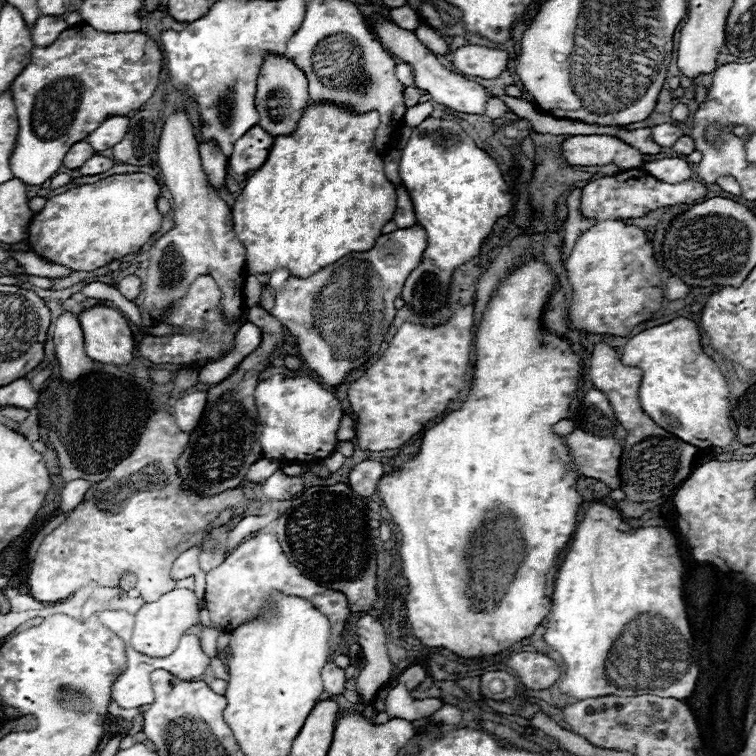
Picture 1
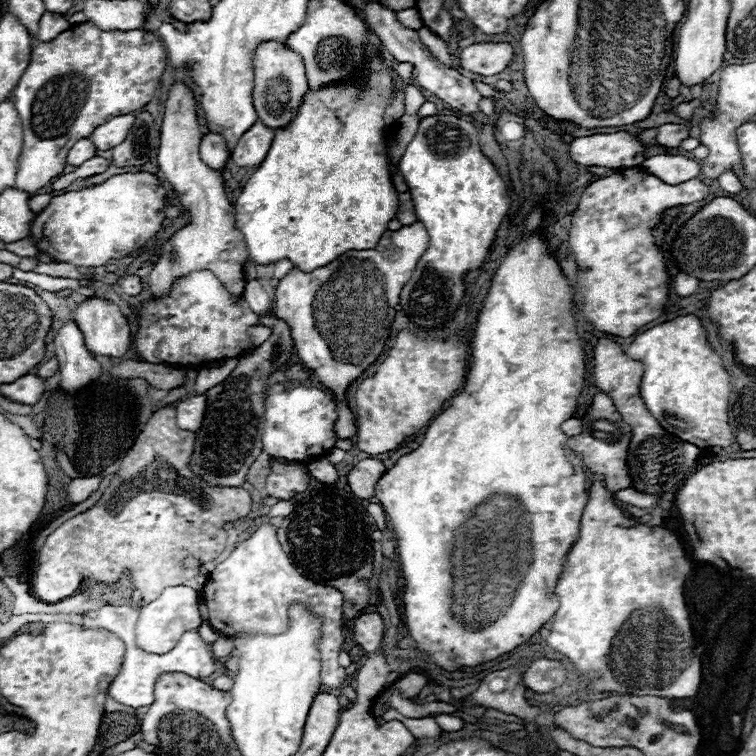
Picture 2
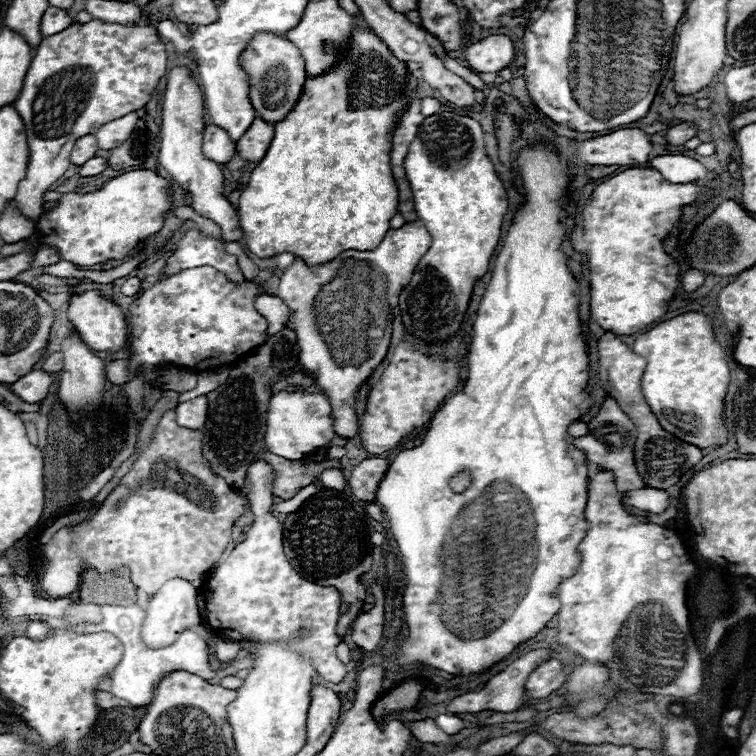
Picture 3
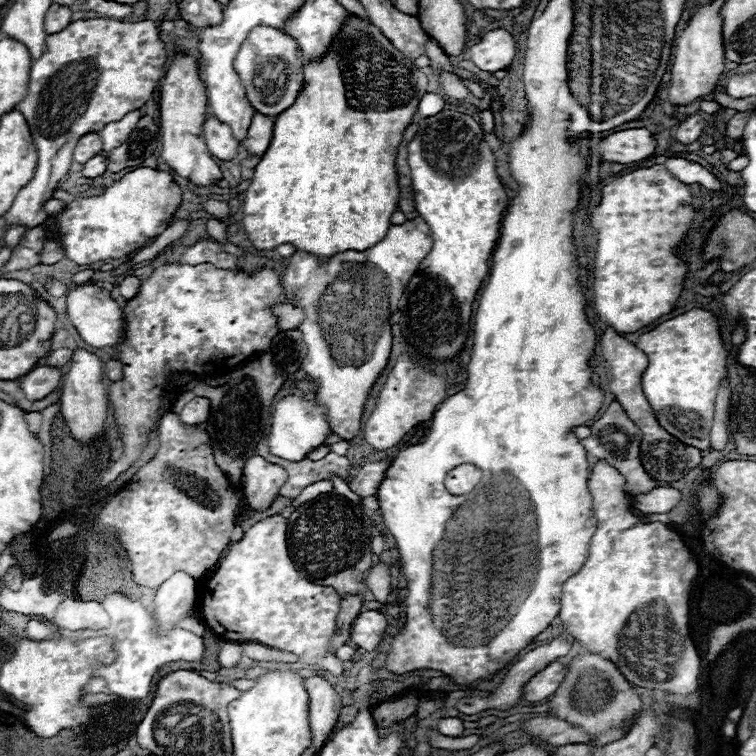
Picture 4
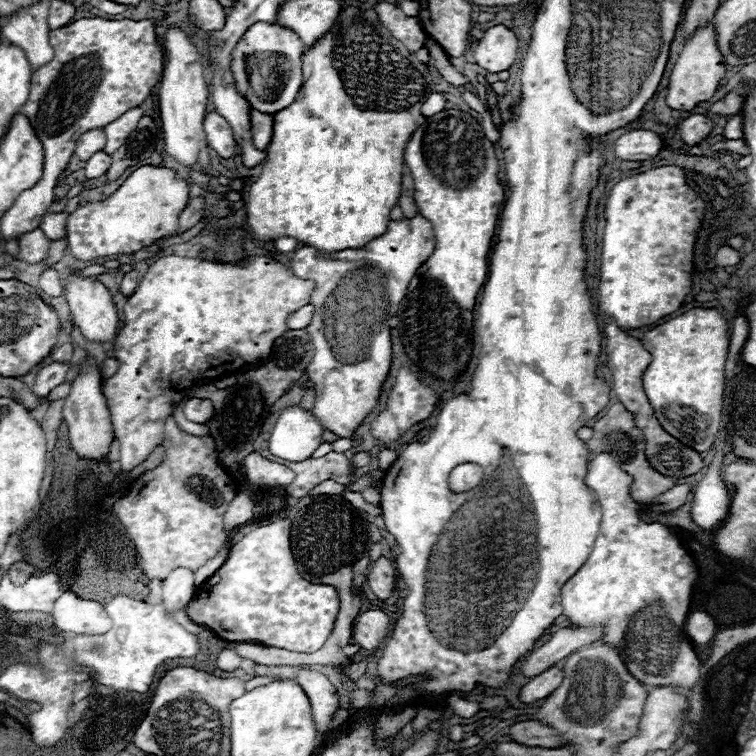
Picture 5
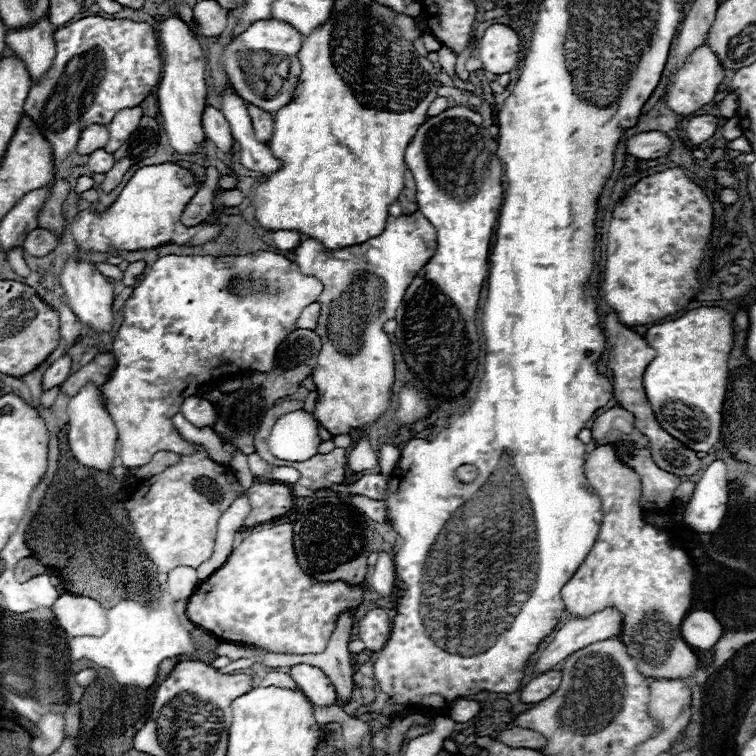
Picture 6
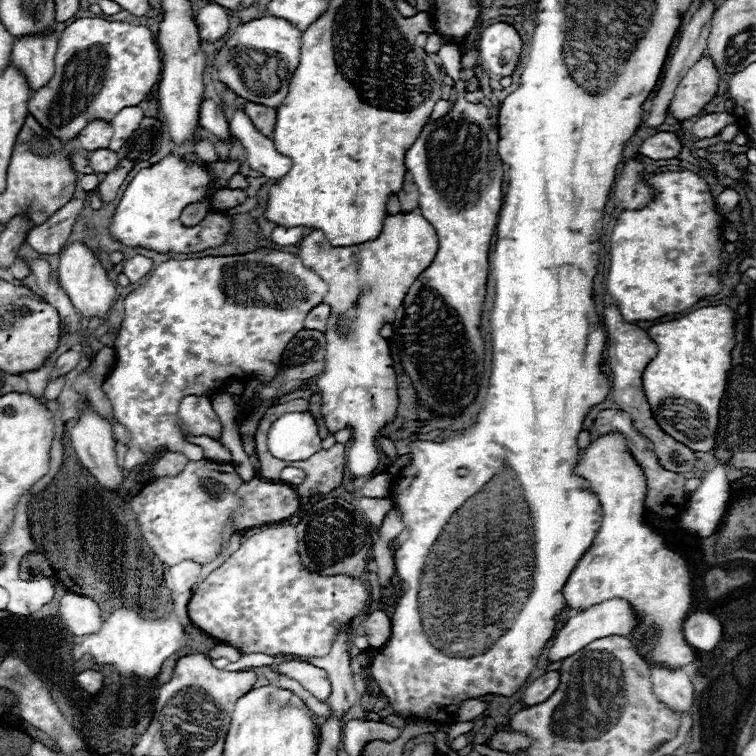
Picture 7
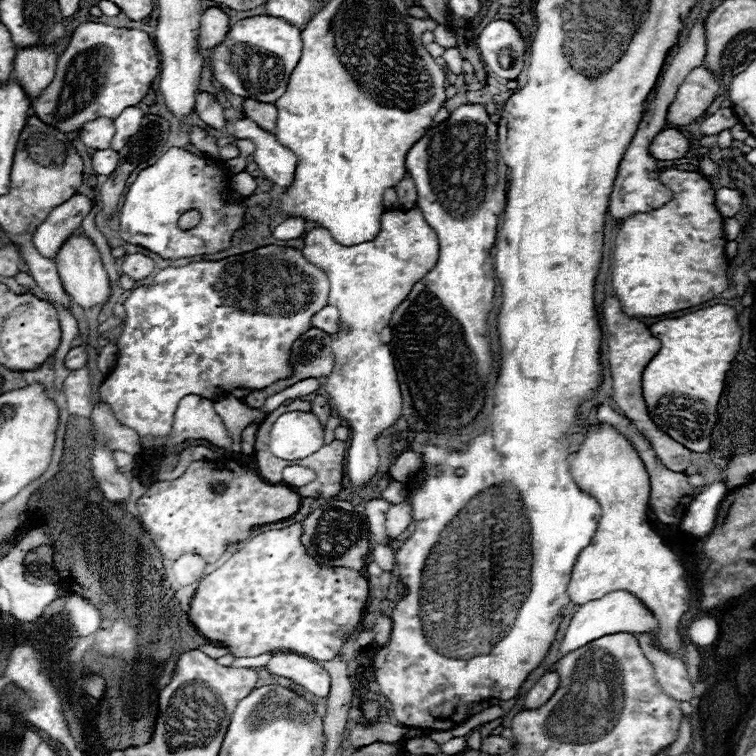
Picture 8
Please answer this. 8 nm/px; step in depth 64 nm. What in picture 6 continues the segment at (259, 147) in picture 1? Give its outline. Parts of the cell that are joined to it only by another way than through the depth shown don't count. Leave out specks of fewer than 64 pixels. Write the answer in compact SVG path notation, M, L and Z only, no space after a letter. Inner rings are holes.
M254 104L248 106L248 114L250 114L250 120L252 120L252 126L254 126L254 132L256 132L256 138L260 142L270 142L272 138L272 128L274 128L274 116Z

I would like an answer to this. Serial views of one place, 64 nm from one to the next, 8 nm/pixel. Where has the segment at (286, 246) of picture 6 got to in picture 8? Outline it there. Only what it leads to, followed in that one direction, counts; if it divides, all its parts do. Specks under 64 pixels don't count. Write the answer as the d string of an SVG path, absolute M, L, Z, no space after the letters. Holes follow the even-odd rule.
M290 218L290 220L284 220L280 226L274 228L272 232L278 240L292 240L292 238L298 238L304 234L304 220L302 218Z

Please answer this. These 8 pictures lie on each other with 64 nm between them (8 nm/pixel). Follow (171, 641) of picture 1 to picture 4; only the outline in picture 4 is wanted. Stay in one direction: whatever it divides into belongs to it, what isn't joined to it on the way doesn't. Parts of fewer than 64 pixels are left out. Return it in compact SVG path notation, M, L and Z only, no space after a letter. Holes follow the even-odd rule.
M186 572L172 574L156 592L154 616L166 632L166 628L176 626L178 620L194 616L196 608L196 580Z

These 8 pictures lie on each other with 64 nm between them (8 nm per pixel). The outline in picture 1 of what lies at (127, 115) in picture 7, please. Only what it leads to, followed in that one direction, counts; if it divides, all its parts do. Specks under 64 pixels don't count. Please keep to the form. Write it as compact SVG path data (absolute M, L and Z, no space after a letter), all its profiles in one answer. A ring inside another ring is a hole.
M112 116L112 118L104 120L104 122L86 138L86 142L88 142L96 152L108 150L108 148L112 148L114 144L118 144L118 142L126 136L128 126L130 126L130 118L126 118L126 116Z

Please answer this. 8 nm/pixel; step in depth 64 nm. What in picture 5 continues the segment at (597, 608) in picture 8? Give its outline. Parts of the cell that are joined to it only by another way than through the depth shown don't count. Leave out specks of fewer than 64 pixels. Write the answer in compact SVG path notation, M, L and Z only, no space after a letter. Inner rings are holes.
M568 626L552 634L552 638L530 652L530 656L524 660L520 672L528 678L538 676L538 672L544 672L546 668L554 666L562 658L570 656L582 646L590 646L598 642L604 634L604 626L594 626L594 628L582 628L582 626Z

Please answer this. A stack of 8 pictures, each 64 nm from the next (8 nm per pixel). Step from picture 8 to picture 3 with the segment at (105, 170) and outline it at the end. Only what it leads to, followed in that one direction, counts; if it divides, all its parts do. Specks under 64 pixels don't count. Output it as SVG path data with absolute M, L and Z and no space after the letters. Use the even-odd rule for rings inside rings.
M94 156L80 168L80 176L96 176L102 170L106 170L106 166L108 166L108 160L104 160L100 156Z

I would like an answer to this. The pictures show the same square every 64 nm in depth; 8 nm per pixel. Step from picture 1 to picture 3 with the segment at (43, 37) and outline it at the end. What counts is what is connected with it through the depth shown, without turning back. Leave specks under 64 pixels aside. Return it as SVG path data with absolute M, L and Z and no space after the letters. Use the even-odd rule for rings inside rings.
M50 6L50 8L44 12L44 16L42 16L42 34L44 34L44 36L58 34L58 32L62 32L64 28L68 28L70 24L72 24L72 18L68 16L66 10Z

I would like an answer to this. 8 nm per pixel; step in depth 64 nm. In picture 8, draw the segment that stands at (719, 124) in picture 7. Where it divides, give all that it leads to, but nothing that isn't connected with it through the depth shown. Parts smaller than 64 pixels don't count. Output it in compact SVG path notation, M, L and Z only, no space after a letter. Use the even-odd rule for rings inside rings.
M720 108L716 114L704 118L700 122L700 132L704 136L710 136L710 134L718 134L722 130L730 130L732 126L736 126L740 120L736 116L736 112L732 108Z

